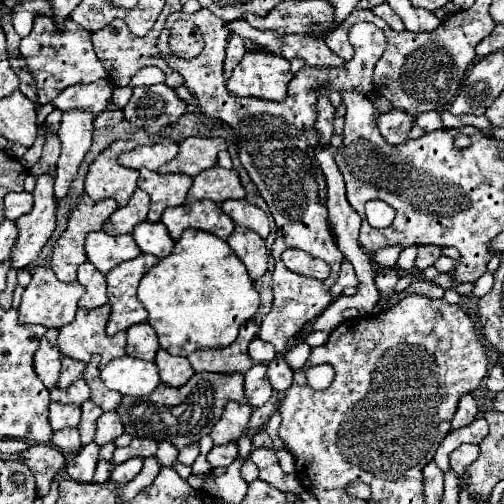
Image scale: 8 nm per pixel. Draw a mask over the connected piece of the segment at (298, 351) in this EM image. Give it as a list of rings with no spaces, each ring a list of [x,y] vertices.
[[[297,343],[297,345],[293,345],[289,351],[285,351],[287,365],[289,365],[293,371],[305,369],[305,361],[307,361],[307,357],[309,357],[309,351],[311,351],[311,347],[309,347],[307,343]]]

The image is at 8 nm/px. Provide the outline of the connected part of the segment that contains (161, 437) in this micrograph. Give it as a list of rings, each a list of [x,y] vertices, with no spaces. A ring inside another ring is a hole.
[[[195,373],[183,387],[165,387],[161,383],[149,397],[123,397],[117,413],[129,435],[153,441],[171,441],[177,449],[183,449],[185,445],[209,435],[211,427],[219,421],[227,401],[247,403],[241,373]]]

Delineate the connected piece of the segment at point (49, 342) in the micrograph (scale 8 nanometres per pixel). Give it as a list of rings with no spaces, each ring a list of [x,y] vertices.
[[[49,329],[39,343],[39,349],[33,355],[33,367],[37,377],[45,383],[47,389],[57,385],[61,371],[61,353],[57,347],[57,329]]]

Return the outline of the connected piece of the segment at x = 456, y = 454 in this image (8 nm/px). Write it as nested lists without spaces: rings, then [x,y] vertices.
[[[459,445],[451,455],[451,469],[457,473],[457,477],[465,483],[465,469],[479,457],[479,445]]]

